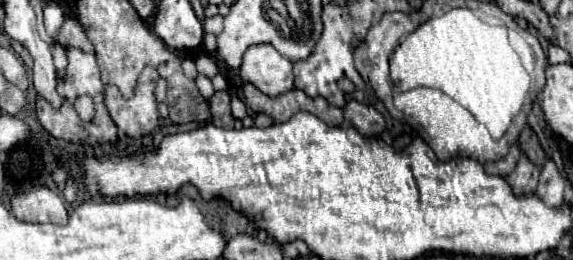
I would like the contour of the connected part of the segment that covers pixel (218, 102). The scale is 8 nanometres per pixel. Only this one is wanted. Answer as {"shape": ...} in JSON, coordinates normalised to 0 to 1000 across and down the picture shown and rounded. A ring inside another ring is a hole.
{"shape":[[[375,358],[365,388],[368,404],[368,442],[372,442],[372,481],[379,488],[389,488],[389,496],[403,496],[410,458],[403,442],[403,419],[400,419],[400,358]]]}

